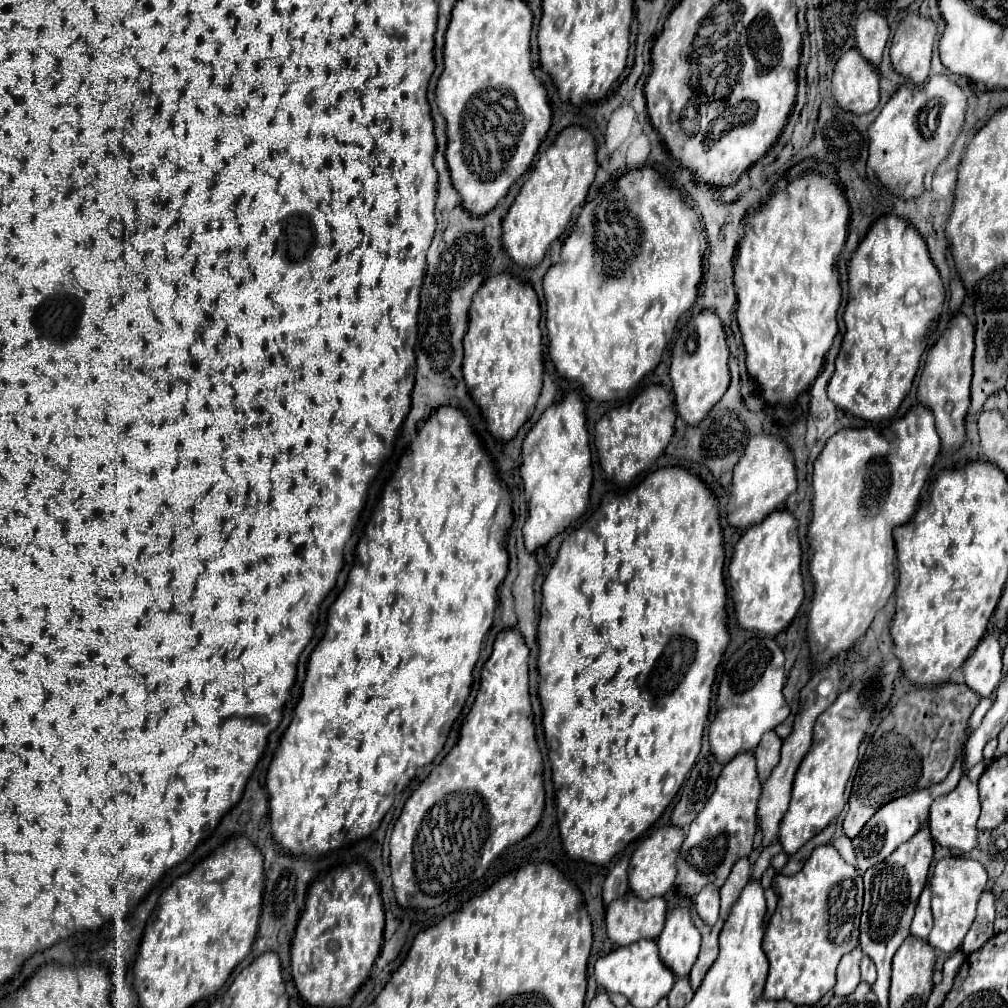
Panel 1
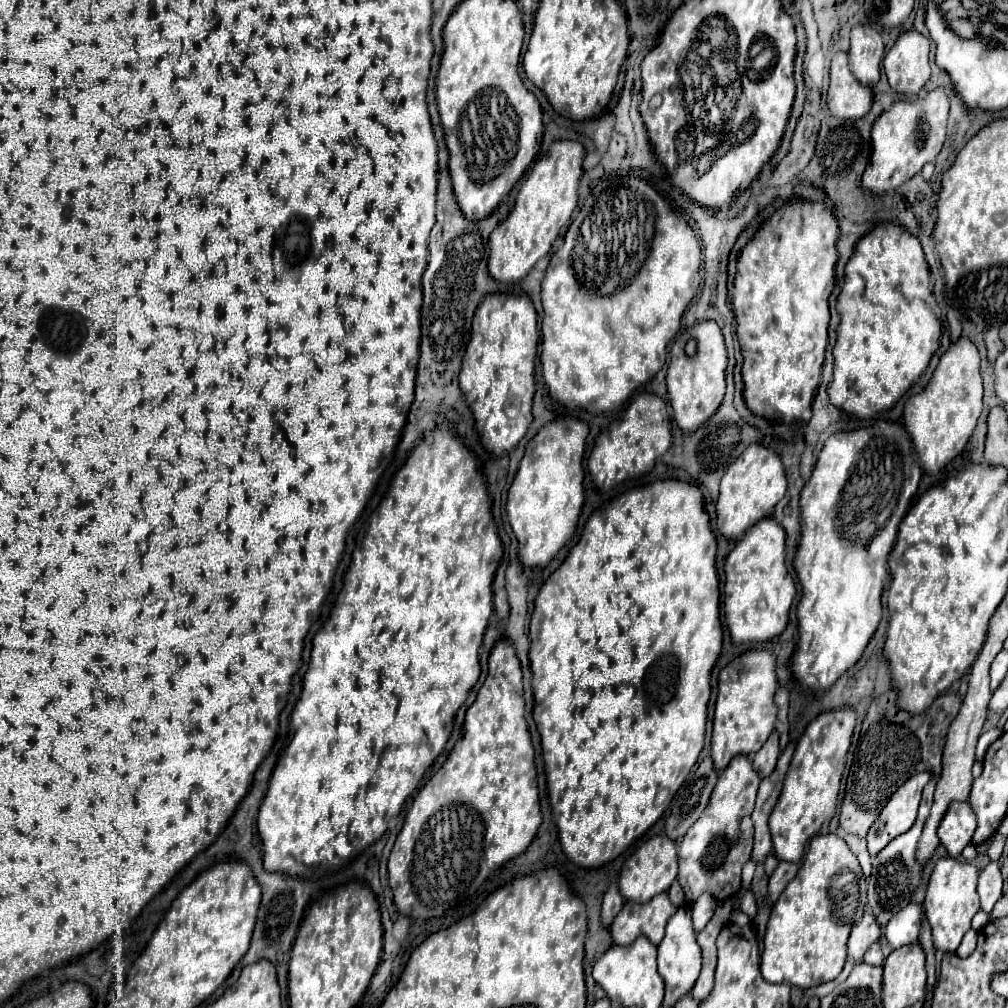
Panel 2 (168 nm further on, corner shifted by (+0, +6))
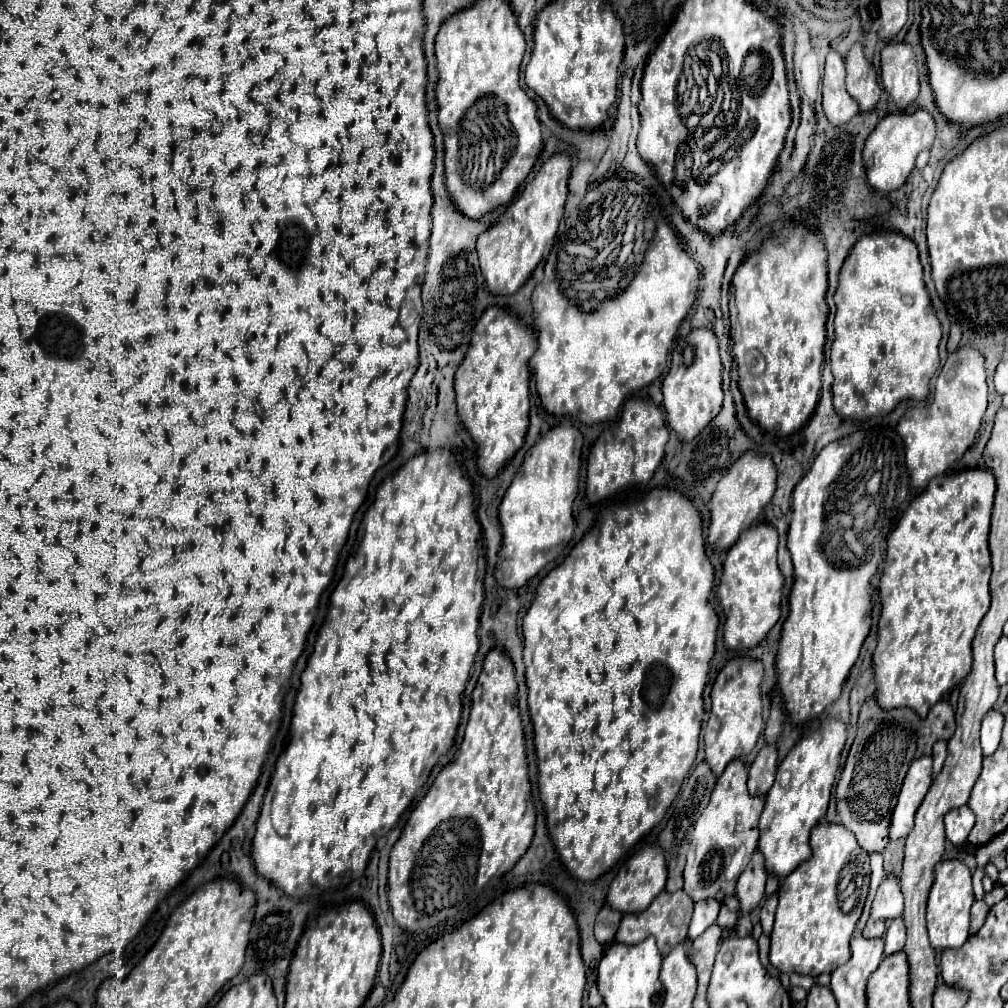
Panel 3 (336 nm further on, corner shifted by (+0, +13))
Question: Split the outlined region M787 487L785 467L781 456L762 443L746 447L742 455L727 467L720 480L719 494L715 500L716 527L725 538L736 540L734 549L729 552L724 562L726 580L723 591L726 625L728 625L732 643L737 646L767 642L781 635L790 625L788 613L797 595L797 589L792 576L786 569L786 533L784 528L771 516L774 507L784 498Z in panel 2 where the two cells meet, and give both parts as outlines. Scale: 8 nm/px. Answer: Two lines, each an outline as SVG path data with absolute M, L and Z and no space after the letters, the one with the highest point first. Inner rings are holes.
M762 443L746 447L742 455L727 467L720 480L715 500L716 527L729 540L740 540L746 531L761 519L771 516L774 507L784 498L788 483L781 456Z
M772 516L761 519L737 540L724 562L724 615L732 643L767 642L790 625L789 611L797 595L785 563L786 533Z

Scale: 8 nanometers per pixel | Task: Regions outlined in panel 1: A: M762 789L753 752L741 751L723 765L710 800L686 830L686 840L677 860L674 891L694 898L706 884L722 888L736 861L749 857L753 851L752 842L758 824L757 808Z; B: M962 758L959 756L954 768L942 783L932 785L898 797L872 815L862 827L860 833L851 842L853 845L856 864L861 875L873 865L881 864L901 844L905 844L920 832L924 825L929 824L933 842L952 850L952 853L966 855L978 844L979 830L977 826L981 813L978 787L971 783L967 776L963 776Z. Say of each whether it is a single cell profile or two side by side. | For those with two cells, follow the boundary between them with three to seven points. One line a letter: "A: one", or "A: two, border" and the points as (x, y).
A: one
B: two, border (963, 776), (953, 789), (939, 796), (929, 807), (928, 823)

